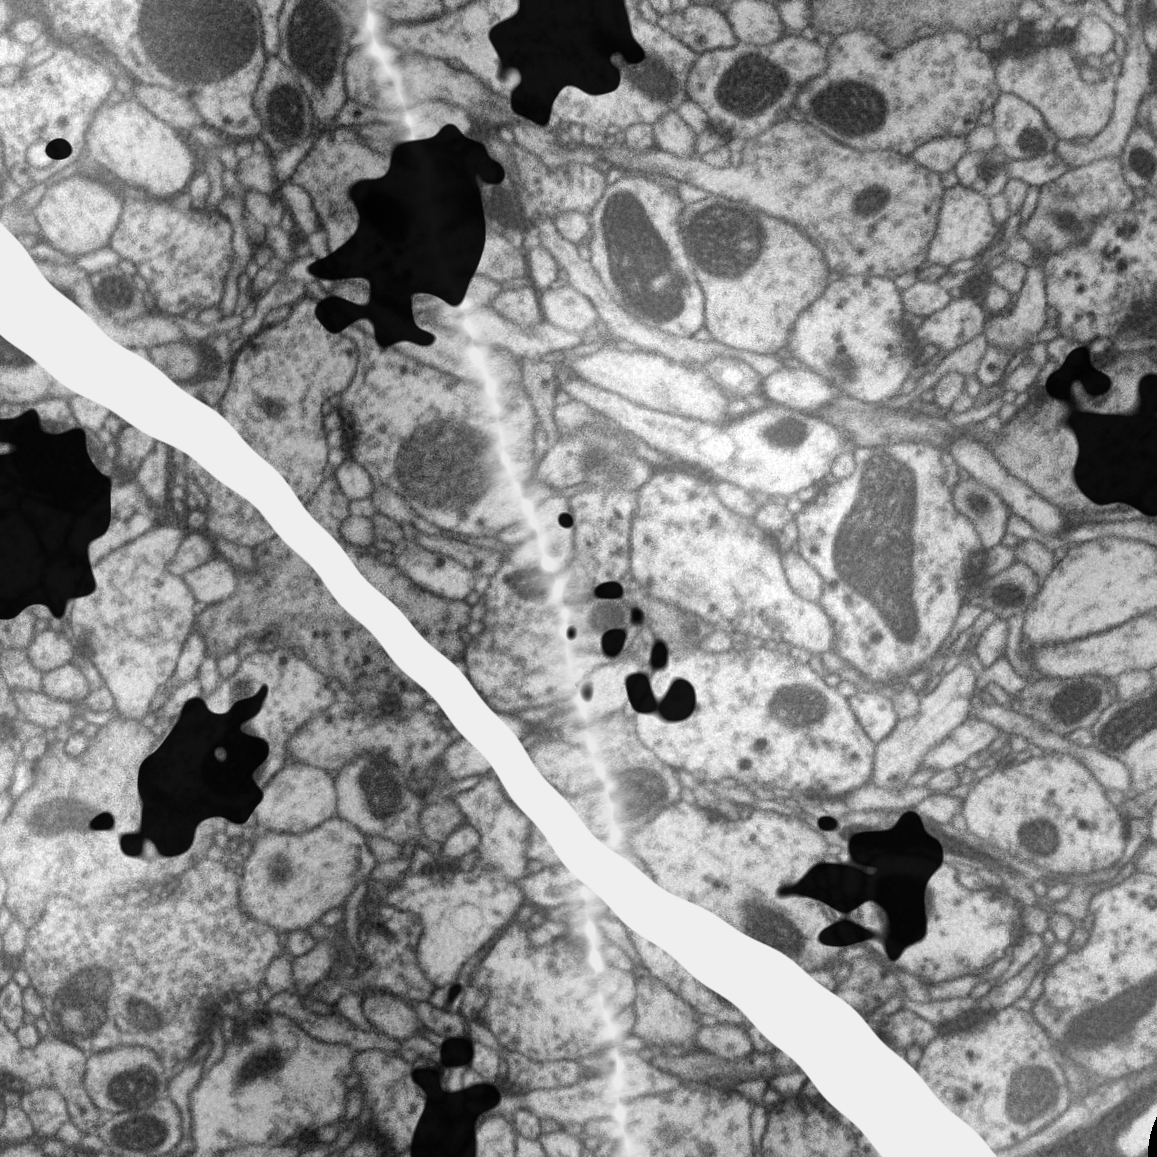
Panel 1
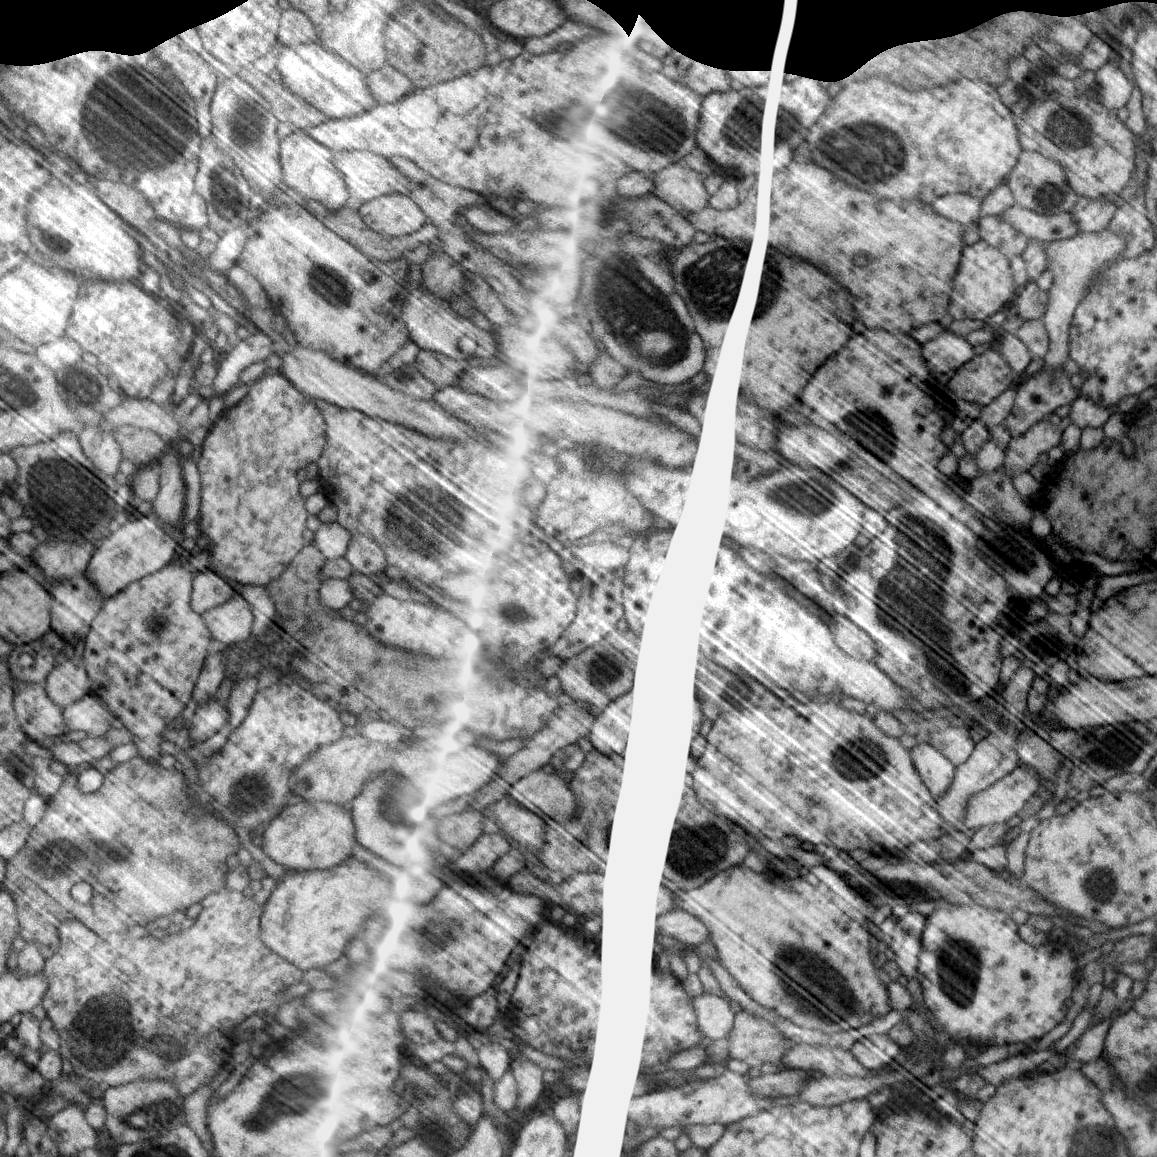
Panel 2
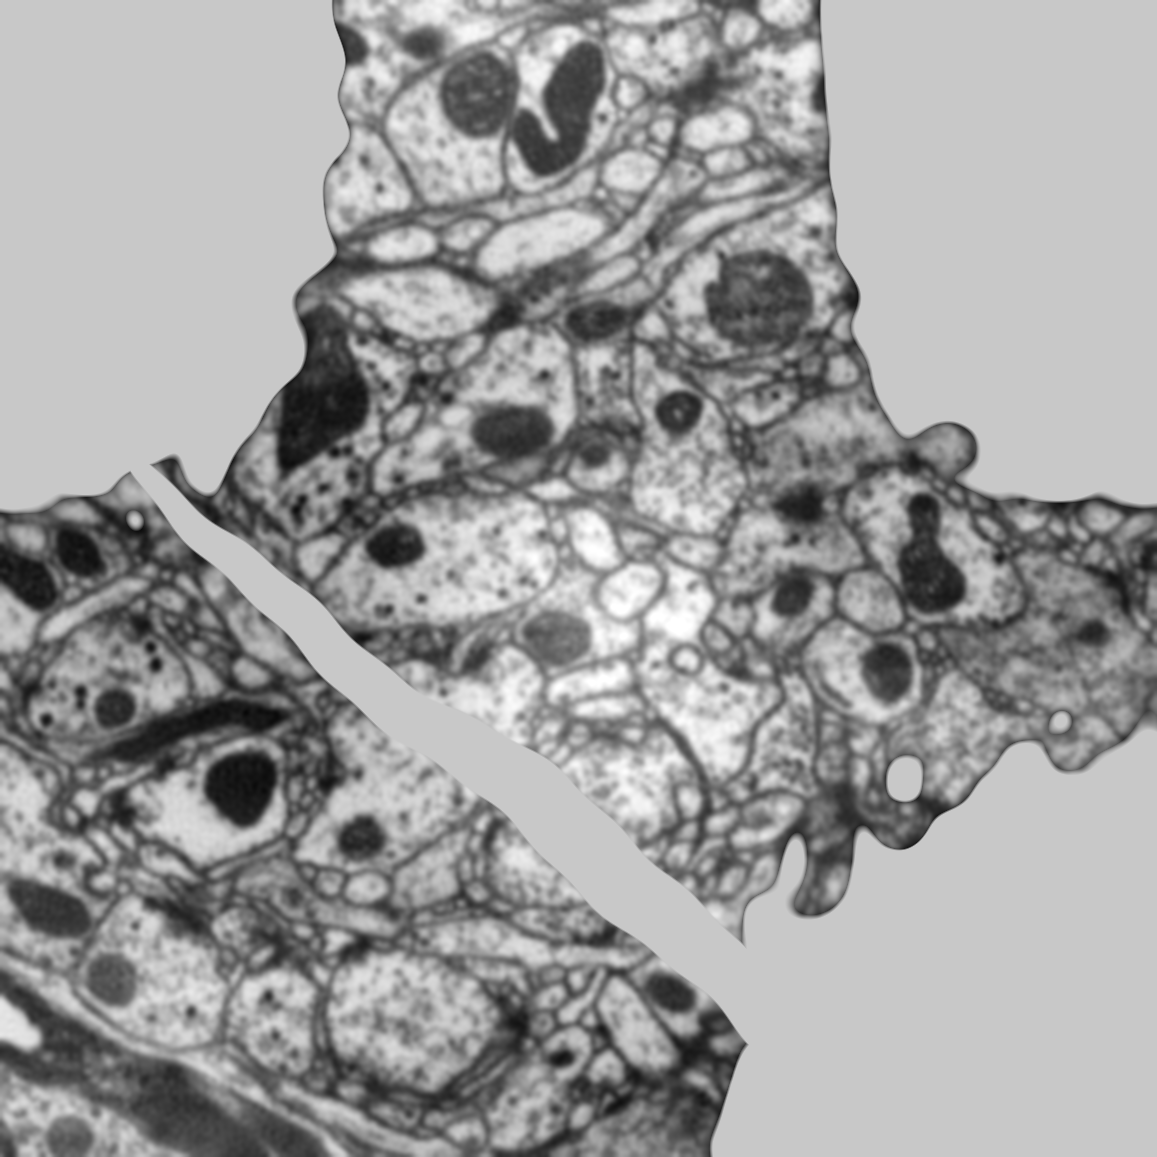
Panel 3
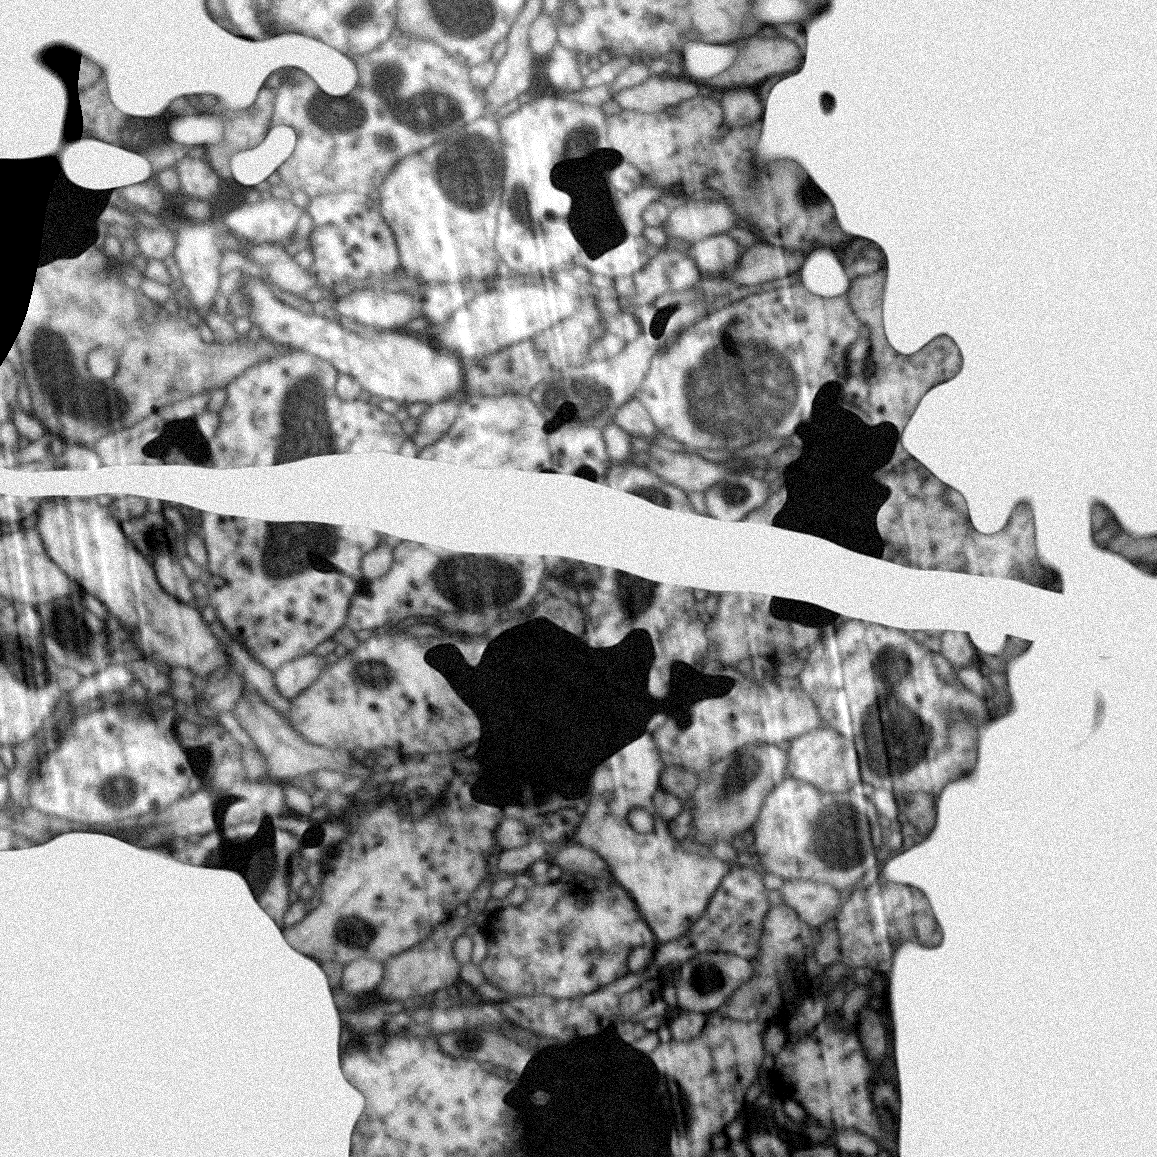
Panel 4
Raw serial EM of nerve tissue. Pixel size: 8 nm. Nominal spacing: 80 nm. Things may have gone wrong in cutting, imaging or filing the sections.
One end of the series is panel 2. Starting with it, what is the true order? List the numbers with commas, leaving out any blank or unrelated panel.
2, 1, 3, 4

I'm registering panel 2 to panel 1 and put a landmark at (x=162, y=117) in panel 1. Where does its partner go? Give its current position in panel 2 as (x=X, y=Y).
(x=109, y=208)

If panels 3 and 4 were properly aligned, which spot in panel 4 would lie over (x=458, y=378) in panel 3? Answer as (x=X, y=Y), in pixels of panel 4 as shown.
(x=439, y=447)

